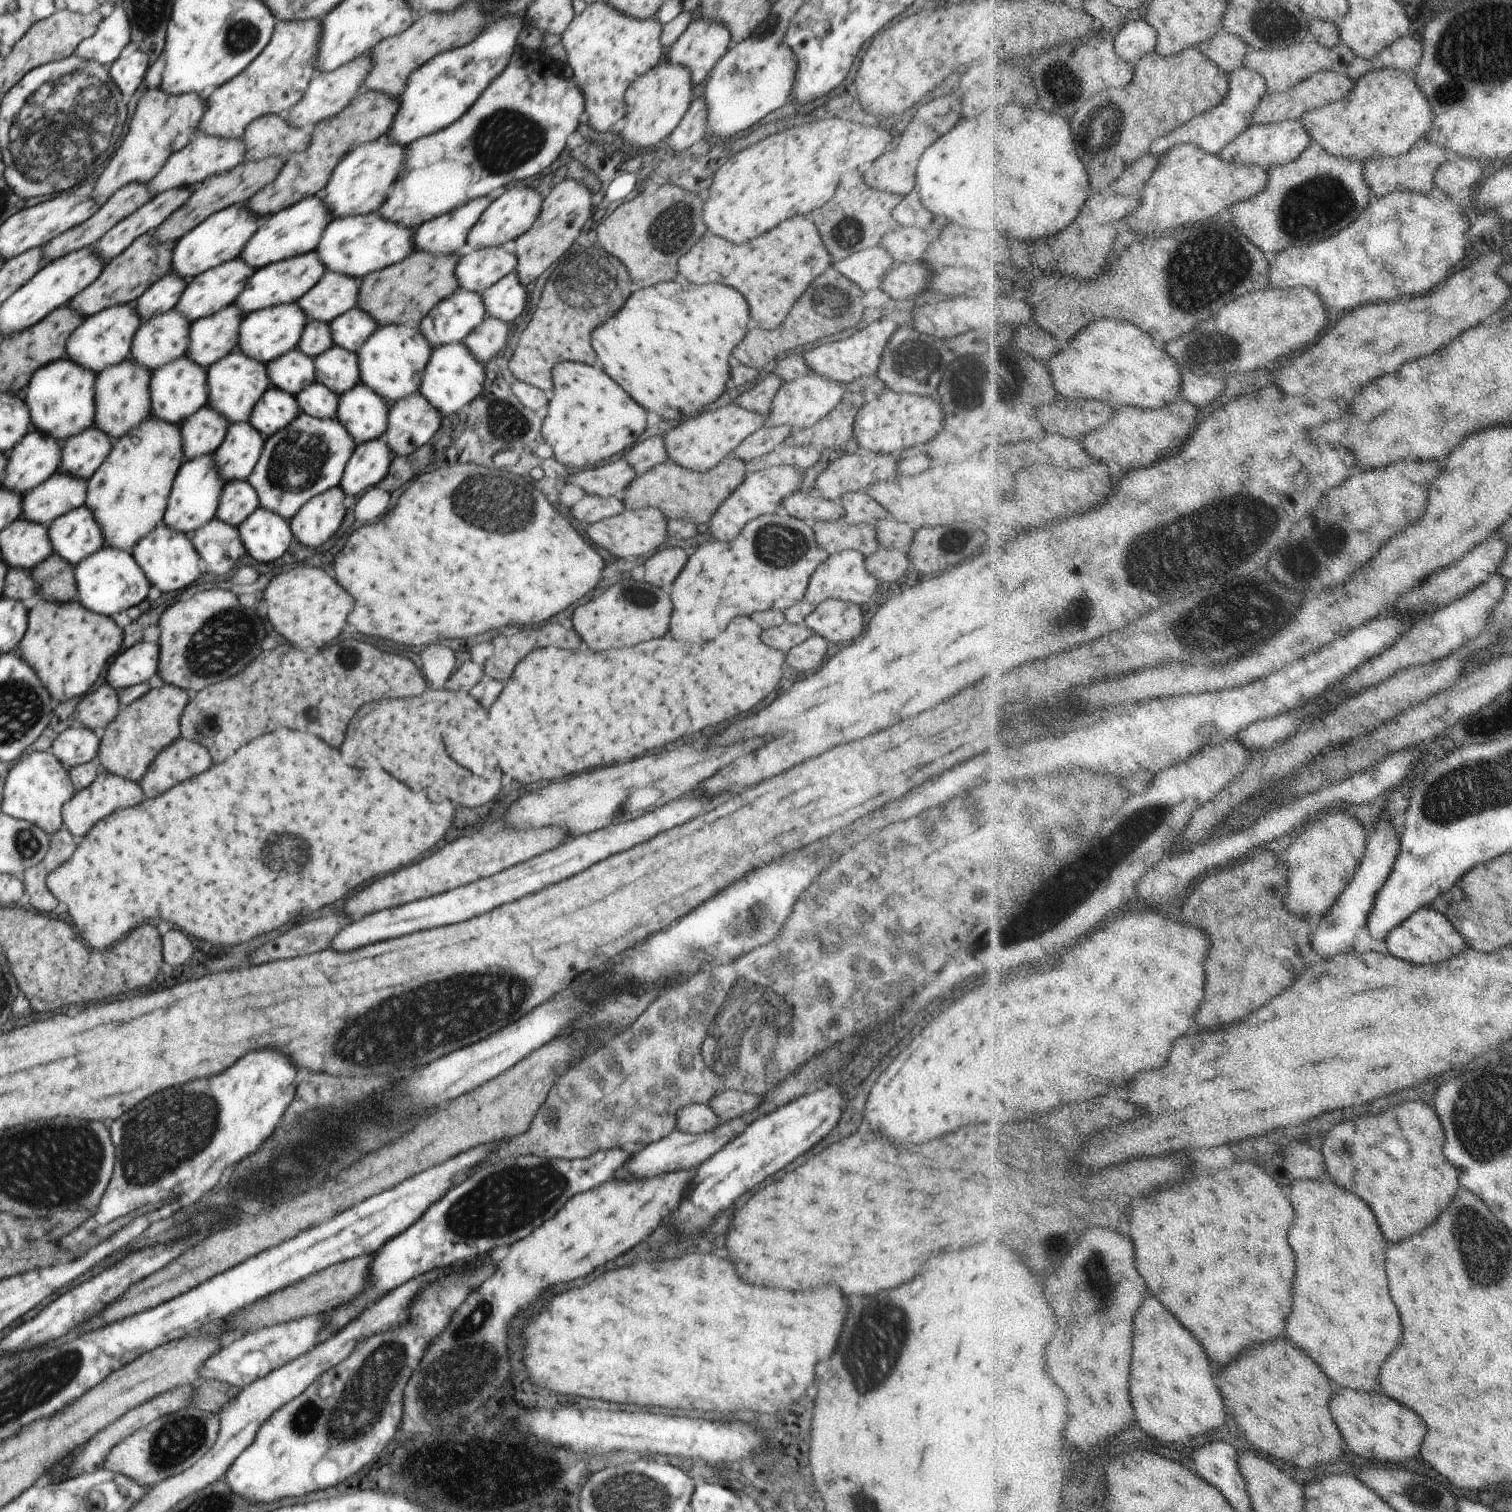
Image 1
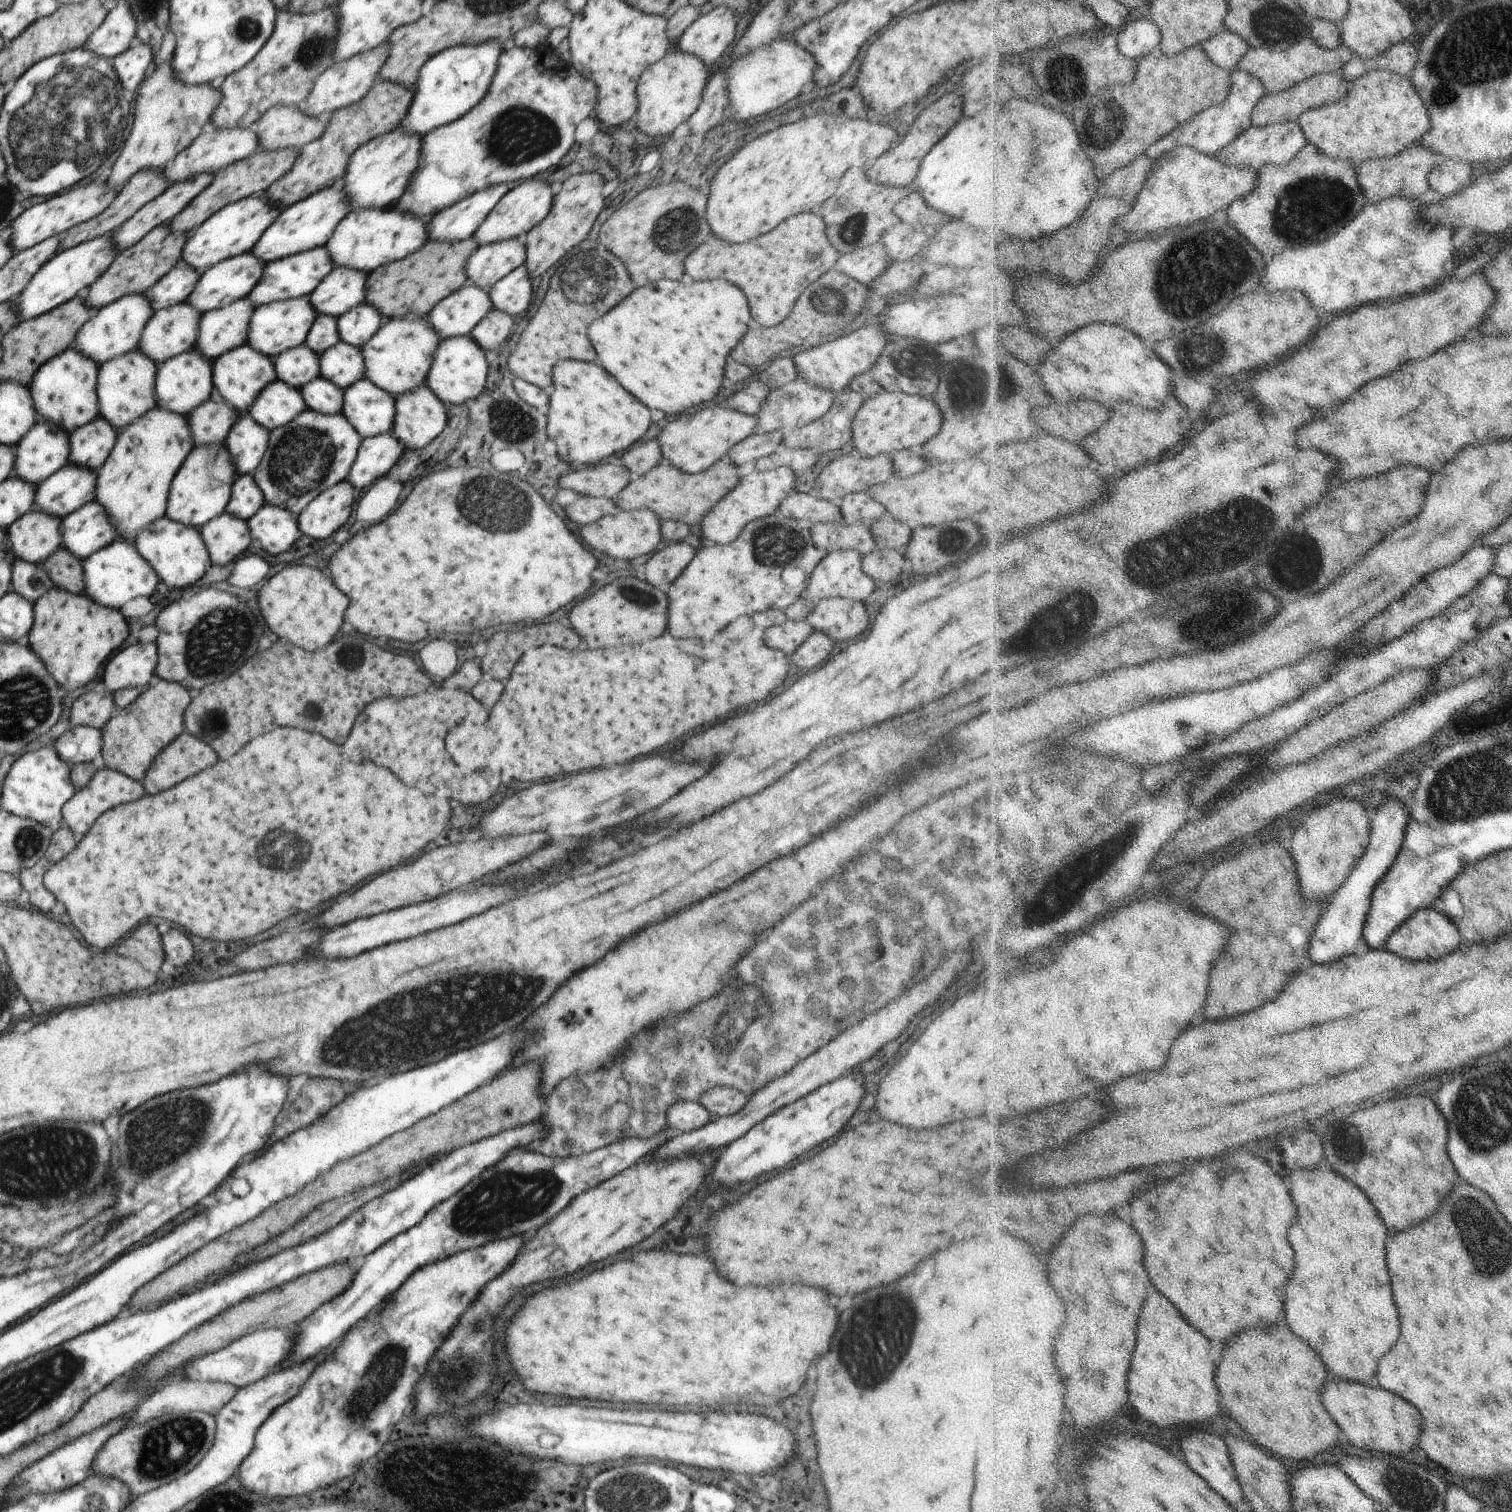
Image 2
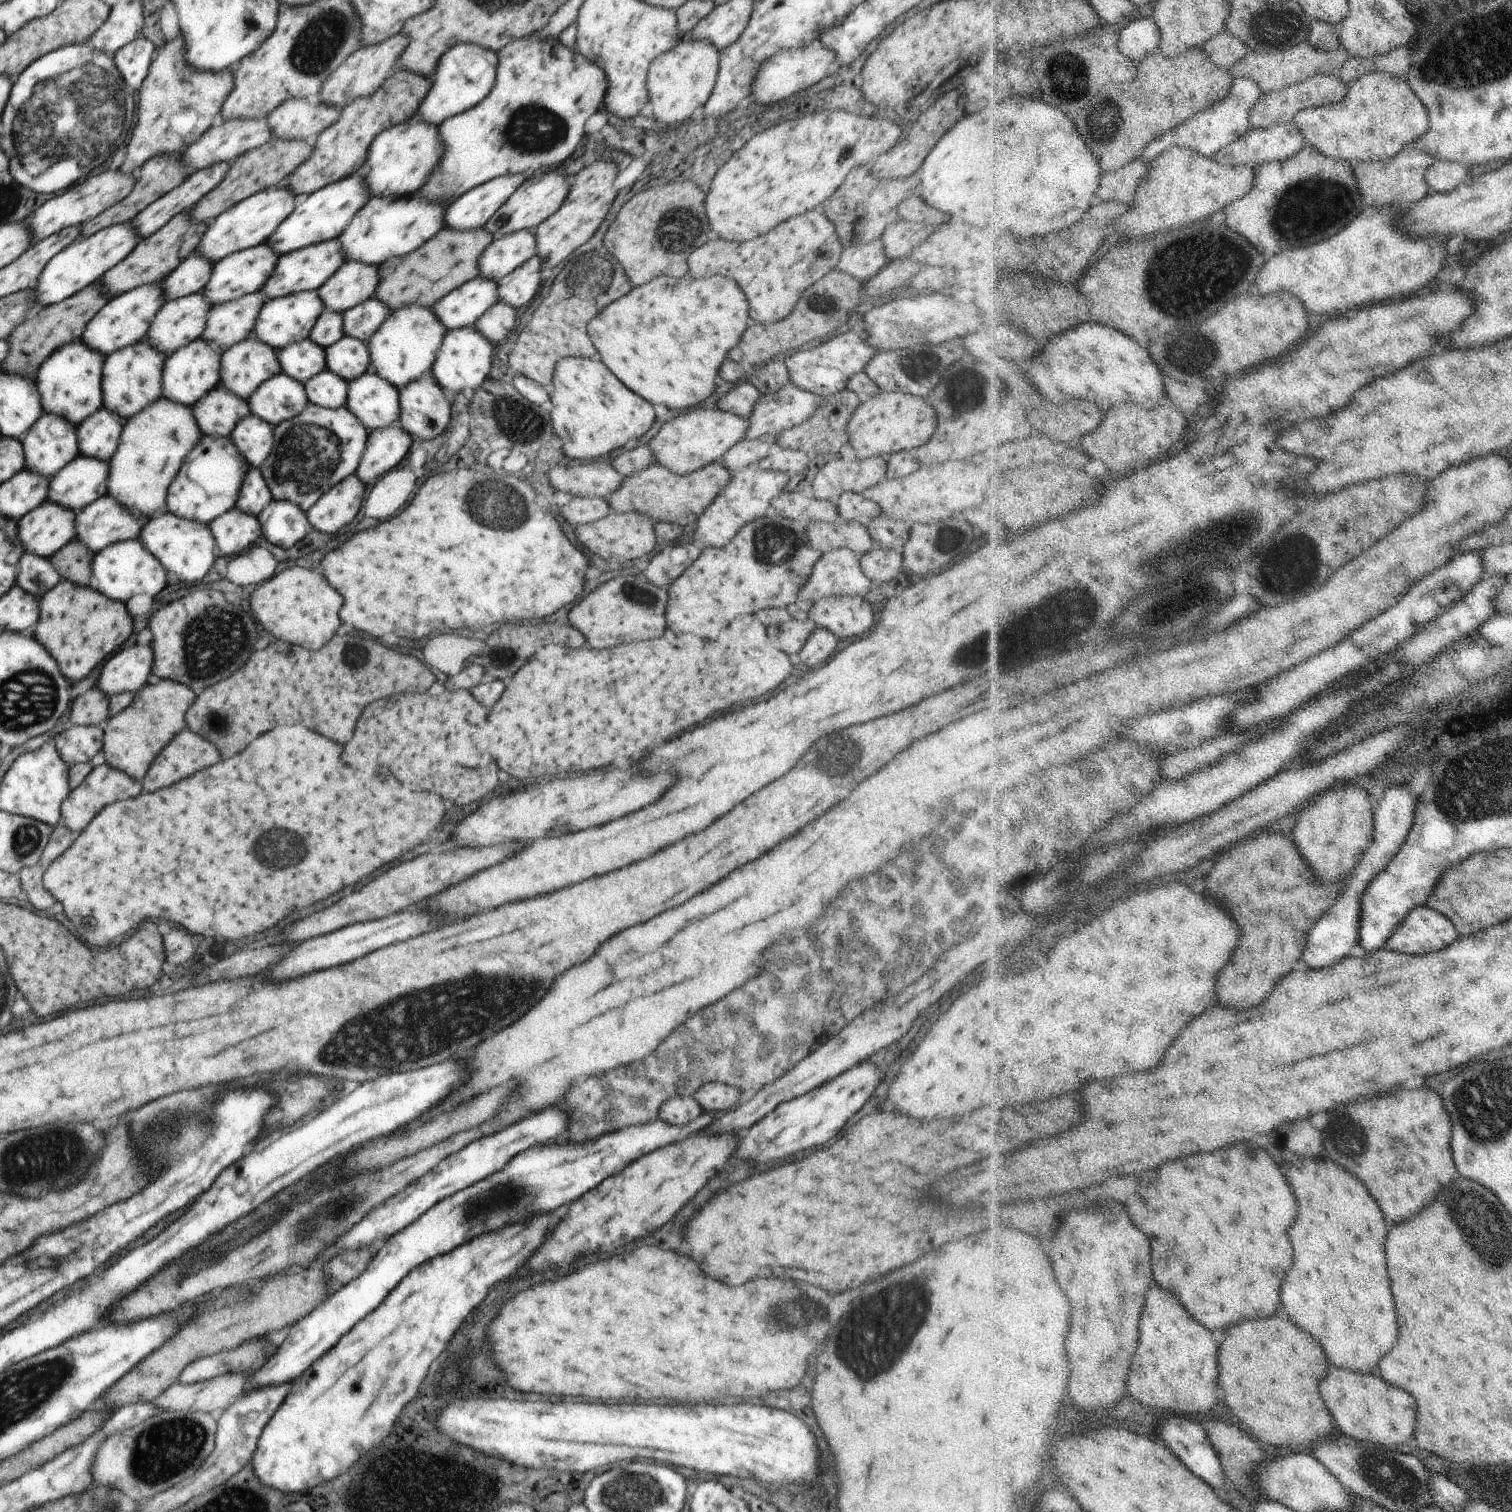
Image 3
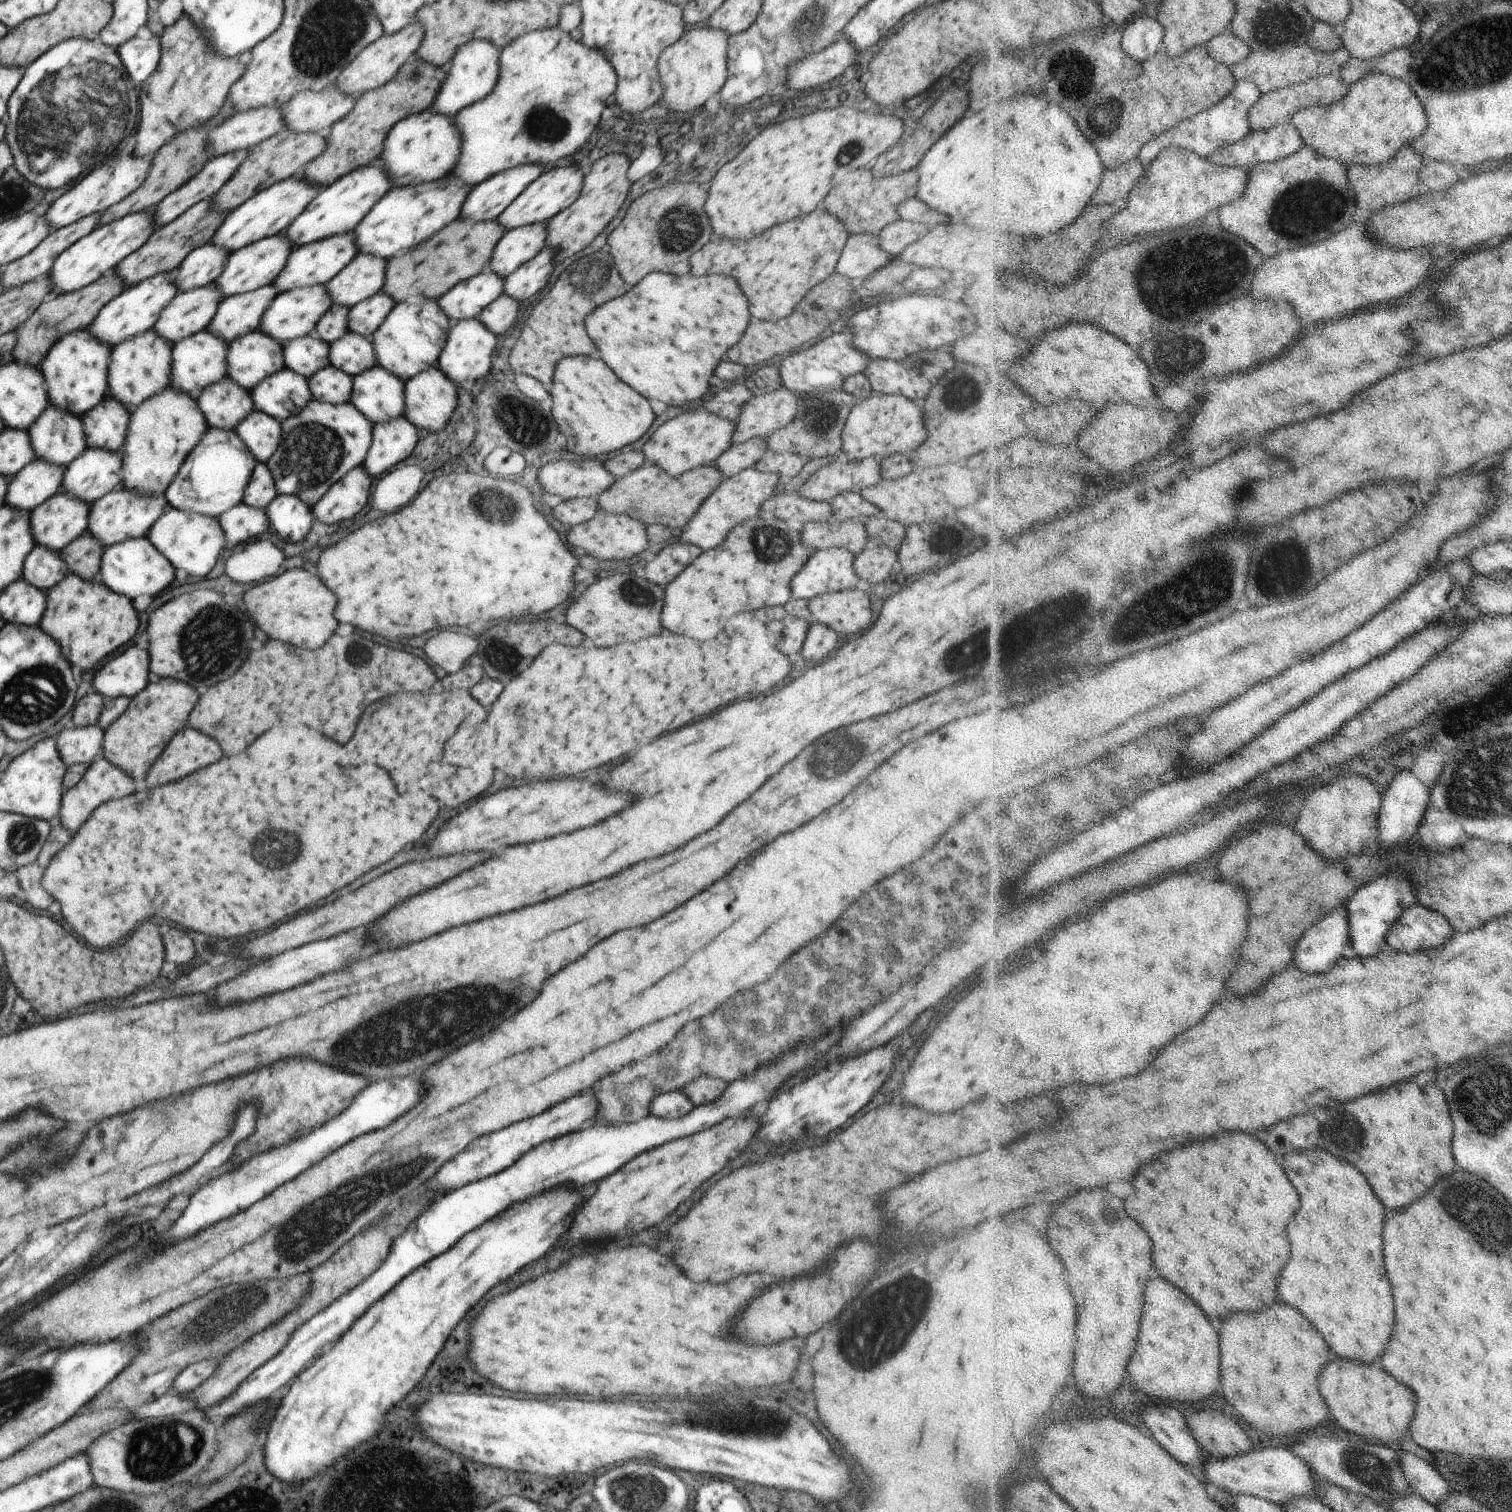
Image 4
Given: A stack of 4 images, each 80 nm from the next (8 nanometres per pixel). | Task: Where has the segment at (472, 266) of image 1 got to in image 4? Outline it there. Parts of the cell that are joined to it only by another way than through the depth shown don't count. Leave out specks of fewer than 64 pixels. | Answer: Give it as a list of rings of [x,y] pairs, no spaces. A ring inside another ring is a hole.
[[[532,223],[507,230],[494,247],[486,269],[503,278],[508,276],[545,247],[547,234],[544,223]]]

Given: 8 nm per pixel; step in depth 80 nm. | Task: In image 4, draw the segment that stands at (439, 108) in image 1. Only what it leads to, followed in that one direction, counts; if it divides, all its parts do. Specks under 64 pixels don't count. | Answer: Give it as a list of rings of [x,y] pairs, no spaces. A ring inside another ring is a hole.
[[[476,38],[462,45],[446,66],[447,76],[430,109],[454,117],[463,108],[487,97],[499,79],[501,49],[490,41]]]

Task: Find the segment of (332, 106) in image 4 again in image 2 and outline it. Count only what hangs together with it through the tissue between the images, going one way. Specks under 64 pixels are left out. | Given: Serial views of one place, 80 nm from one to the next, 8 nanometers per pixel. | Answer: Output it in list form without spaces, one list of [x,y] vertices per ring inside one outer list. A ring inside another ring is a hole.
[[[292,105],[290,107],[276,106],[269,108],[258,120],[257,124],[254,126],[258,138],[259,138],[259,148],[260,149],[281,149],[284,147],[296,147],[297,150],[306,146],[309,142],[316,140],[329,125],[329,118],[326,116],[313,117],[307,115],[304,109],[301,109],[302,105]]]

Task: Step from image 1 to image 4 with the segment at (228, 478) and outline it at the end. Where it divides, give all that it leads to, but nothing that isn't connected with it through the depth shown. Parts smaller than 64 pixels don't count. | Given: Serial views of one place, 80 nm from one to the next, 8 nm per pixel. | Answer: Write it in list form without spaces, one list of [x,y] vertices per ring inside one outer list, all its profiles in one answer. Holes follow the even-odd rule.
[[[256,409],[236,426],[235,431],[260,463],[268,462],[282,438],[281,421]]]

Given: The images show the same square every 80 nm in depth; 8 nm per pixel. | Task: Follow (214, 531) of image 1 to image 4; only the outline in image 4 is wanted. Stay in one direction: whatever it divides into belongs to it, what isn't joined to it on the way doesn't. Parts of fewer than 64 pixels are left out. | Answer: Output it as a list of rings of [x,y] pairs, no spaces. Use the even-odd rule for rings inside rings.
[[[244,502],[221,514],[218,520],[225,534],[227,547],[253,541],[270,527],[265,509],[254,508]]]

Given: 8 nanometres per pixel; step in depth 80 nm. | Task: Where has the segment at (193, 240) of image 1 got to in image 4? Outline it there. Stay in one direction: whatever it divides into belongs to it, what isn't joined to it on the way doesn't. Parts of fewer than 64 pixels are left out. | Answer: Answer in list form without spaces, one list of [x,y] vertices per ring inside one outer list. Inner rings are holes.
[[[300,174],[277,182],[270,188],[256,193],[256,196],[230,211],[210,243],[232,252],[256,241],[282,233],[297,216],[304,212],[304,209],[318,196],[323,188],[316,183],[309,183]]]

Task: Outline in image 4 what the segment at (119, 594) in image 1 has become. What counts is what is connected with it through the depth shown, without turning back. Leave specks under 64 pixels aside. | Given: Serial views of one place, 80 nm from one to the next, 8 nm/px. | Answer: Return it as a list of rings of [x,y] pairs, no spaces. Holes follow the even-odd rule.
[[[148,536],[114,543],[105,549],[97,579],[111,591],[135,599],[139,594],[162,592],[180,575],[173,564],[150,542]]]

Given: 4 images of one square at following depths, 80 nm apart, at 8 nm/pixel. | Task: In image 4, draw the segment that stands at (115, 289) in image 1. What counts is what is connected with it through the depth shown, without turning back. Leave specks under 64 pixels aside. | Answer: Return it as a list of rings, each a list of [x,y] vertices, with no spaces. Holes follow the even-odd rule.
[[[213,198],[203,200],[194,204],[178,218],[167,225],[155,230],[155,233],[130,256],[118,263],[115,268],[117,273],[124,279],[125,286],[131,287],[143,280],[150,279],[158,273],[175,272],[182,261],[195,248],[210,243],[217,229],[223,223],[230,211],[213,211]]]

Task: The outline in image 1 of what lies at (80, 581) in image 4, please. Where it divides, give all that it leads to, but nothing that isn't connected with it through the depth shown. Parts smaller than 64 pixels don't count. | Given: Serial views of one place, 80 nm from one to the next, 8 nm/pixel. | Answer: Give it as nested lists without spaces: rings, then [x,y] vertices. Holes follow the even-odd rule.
[[[42,597],[37,598],[29,605],[28,618],[29,625],[21,640],[18,655],[36,668],[40,680],[44,680],[44,686],[51,692],[53,700],[58,702],[84,696],[96,684],[102,670],[108,666],[110,658],[122,651],[120,646],[124,640],[124,631],[116,624],[116,621],[112,617],[84,608],[78,601],[61,603]]]

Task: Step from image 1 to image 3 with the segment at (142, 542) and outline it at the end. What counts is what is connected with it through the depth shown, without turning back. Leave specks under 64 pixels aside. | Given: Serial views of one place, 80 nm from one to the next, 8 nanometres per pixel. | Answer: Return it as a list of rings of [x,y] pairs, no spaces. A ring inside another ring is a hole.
[[[170,512],[150,520],[143,526],[140,540],[171,576],[173,581],[198,582],[202,580],[220,555],[217,550],[214,535],[206,523],[185,519]]]

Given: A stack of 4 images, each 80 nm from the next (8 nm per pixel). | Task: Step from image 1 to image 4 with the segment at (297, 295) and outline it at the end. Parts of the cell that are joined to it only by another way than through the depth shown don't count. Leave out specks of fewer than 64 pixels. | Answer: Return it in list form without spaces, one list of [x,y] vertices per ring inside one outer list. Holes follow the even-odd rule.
[[[347,232],[343,235],[334,235],[313,243],[308,243],[294,248],[290,253],[286,266],[280,271],[275,278],[273,285],[280,293],[295,288],[311,287],[314,285],[326,285],[334,276],[343,268],[346,268],[352,259],[358,255],[357,247],[353,232]]]

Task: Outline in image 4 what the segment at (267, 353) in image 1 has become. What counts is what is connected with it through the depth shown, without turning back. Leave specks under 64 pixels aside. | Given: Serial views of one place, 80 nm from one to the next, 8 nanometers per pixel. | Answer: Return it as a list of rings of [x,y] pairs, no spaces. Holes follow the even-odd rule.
[[[326,285],[295,288],[283,293],[278,293],[262,315],[259,329],[268,336],[275,338],[284,345],[308,334],[314,334],[317,322],[331,307],[333,300],[328,294]]]

